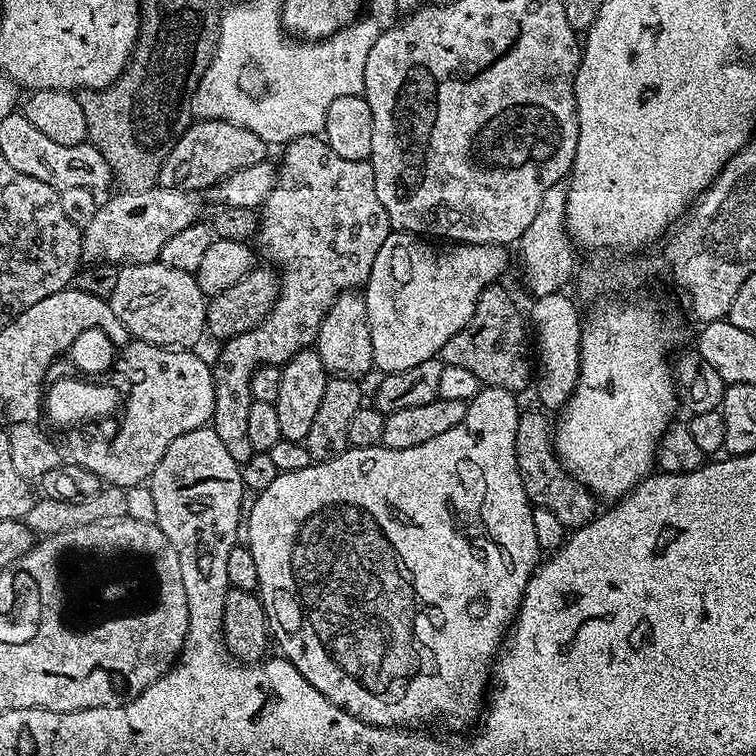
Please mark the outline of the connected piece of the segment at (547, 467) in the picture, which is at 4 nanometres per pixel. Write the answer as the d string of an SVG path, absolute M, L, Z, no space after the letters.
M521 411L516 431L516 457L518 470L522 474L522 486L533 506L550 510L562 522L565 530L575 530L586 526L598 514L597 497L592 495L582 482L578 482L564 469L560 457L556 455L554 428L543 416L545 413Z

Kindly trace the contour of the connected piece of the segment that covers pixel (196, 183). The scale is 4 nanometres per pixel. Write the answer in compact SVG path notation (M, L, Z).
M197 119L178 138L174 150L166 154L158 181L159 187L177 188L183 192L198 192L211 189L226 174L242 170L242 166L254 166L254 162L269 159L269 145L249 128L243 128L231 120Z

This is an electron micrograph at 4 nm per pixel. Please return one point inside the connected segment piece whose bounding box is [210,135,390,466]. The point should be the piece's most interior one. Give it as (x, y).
(323, 225)

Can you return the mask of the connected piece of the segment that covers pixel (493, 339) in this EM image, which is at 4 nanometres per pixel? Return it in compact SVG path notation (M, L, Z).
M497 282L480 292L470 322L446 346L442 346L439 359L450 366L463 366L471 370L481 385L489 388L505 388L513 394L520 394L524 387L534 380L534 356L530 351L530 328L520 317L512 296Z

